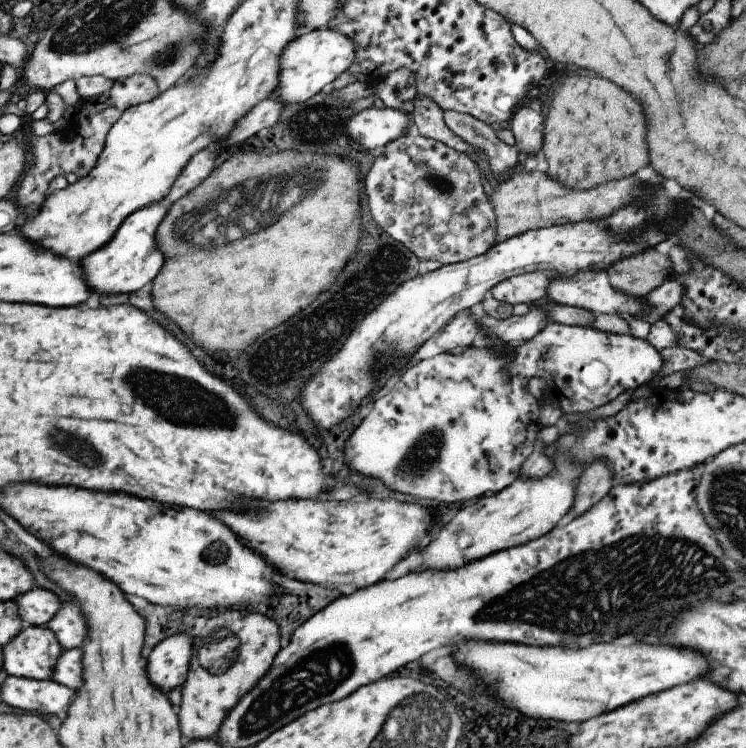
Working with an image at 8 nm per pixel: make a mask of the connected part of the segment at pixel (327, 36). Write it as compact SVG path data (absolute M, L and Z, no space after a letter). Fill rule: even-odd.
M328 28L303 31L285 46L281 54L281 73L272 98L278 98L284 105L306 102L314 94L328 89L339 74L352 66L354 57L357 57L357 48L349 36Z

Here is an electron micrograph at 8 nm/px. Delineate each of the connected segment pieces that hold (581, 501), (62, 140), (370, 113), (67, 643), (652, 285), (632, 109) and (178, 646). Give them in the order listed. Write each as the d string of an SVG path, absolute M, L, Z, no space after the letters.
M596 459L579 478L575 488L575 497L571 506L572 516L582 516L586 510L590 510L601 498L604 498L612 488L611 472L603 464L602 460Z
M133 74L113 82L110 90L93 97L80 98L75 114L66 131L44 136L25 136L27 146L26 170L14 188L12 198L18 208L24 211L25 219L34 217L45 201L49 182L58 175L74 172L78 177L87 175L96 164L98 155L104 150L104 143L112 125L131 106L154 100L159 86L151 74Z
M388 107L364 109L346 121L348 136L366 150L386 146L410 127L410 114Z
M64 604L58 616L45 624L56 635L64 648L80 648L88 636L88 624L78 604Z
M650 249L613 262L607 268L607 275L614 290L642 299L668 278L672 278L674 272L667 255Z
M568 76L558 86L551 104L550 114L544 120L544 142L552 140L554 146L542 152L548 162L546 174L563 187L590 190L610 180L632 177L647 166L646 116L642 104L614 82L598 76Z
M179 633L160 642L148 657L148 678L164 694L183 685L193 657L193 637Z

